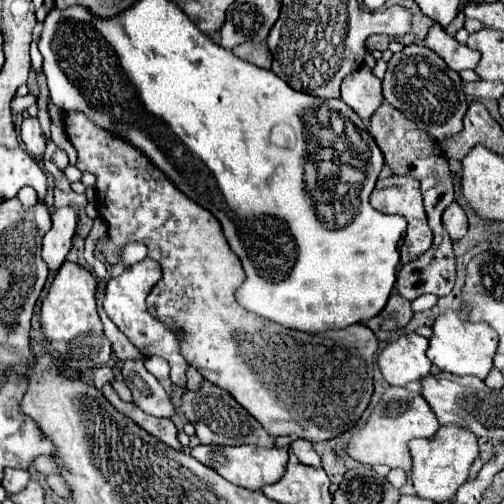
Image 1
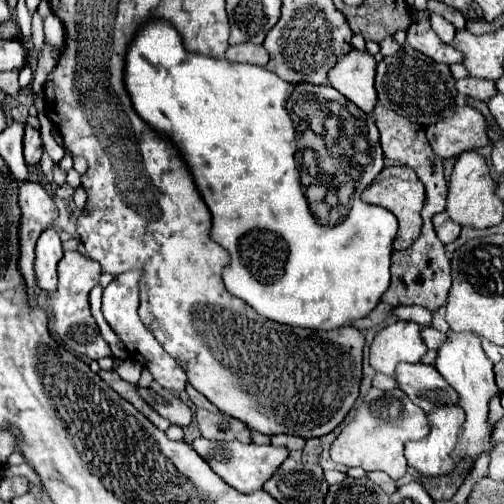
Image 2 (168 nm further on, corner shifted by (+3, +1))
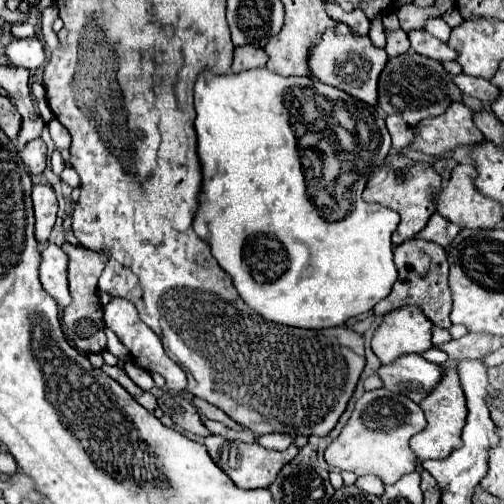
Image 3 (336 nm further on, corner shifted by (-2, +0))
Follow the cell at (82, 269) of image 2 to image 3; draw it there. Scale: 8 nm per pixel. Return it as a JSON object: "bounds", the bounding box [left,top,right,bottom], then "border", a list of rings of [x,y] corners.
{"bounds":[63,243,107,355],"border":[[[65,243],[63,251],[69,257],[69,291],[73,297],[71,305],[67,305],[63,311],[63,325],[65,325],[67,337],[73,343],[73,347],[85,355],[103,353],[107,349],[107,339],[103,333],[103,309],[97,295],[97,279],[105,269],[105,255],[103,255],[103,267],[101,267],[101,253],[91,253],[89,249],[77,247],[71,243]]]}

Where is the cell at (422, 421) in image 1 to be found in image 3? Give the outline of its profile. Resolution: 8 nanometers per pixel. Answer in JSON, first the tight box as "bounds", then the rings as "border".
{"bounds":[325,389,423,485],"border":[[[387,389],[367,391],[355,403],[353,415],[343,427],[341,435],[327,447],[325,461],[339,471],[353,471],[355,475],[379,475],[385,485],[391,485],[403,475],[415,471],[417,459],[409,447],[409,439],[423,429],[423,411],[409,397]]]}

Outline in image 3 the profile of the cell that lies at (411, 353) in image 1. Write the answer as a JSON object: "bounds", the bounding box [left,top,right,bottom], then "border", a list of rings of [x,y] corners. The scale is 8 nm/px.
{"bounds":[371,307,431,365],"border":[[[403,307],[387,313],[371,341],[371,349],[381,365],[389,365],[401,355],[425,353],[431,347],[431,321],[419,307]]]}

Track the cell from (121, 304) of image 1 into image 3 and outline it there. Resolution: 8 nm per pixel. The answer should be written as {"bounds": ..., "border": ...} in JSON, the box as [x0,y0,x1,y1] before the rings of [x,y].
{"bounds":[103,297,187,393],"border":[[[113,297],[111,303],[103,307],[103,311],[105,311],[103,321],[115,331],[115,335],[117,335],[117,337],[121,339],[121,343],[129,349],[129,353],[133,355],[133,359],[135,359],[135,363],[137,363],[139,367],[143,367],[145,371],[155,371],[155,373],[159,373],[159,375],[167,381],[167,389],[169,389],[169,391],[177,391],[177,393],[179,393],[179,391],[185,391],[185,387],[187,387],[187,375],[185,375],[185,371],[183,371],[181,367],[177,367],[177,363],[173,363],[173,361],[167,357],[161,339],[139,319],[139,313],[137,313],[135,305],[133,305],[129,299]]]}

